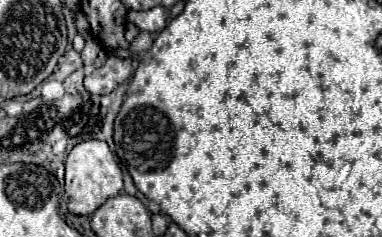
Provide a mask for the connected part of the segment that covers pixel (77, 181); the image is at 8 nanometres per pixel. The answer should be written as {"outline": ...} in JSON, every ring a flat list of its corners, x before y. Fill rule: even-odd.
{"outline":[[90,139,82,141,66,157,66,199,68,211,76,215,92,215,108,197,114,197,122,191,122,169,114,159,106,141]]}

